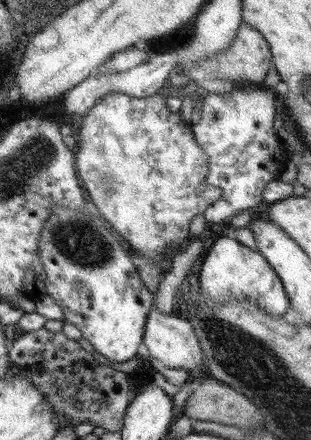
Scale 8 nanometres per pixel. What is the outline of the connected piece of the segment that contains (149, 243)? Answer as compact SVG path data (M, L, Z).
M110 92L110 94L104 94L104 98L98 98L98 102L90 108L86 115L80 119L80 126L76 126L76 152L75 152L75 166L76 172L83 178L84 186L87 187L89 198L93 204L93 209L100 210L97 212L100 217L112 222L112 226L116 226L116 230L120 230L120 235L124 241L129 242L132 246L132 250L136 254L140 254L141 259L146 264L159 262L164 259L165 249L172 242L177 242L182 246L188 238L188 224L190 220L196 216L196 214L203 214L208 206L215 204L222 195L222 190L214 186L205 186L204 178L207 178L208 172L211 170L211 163L208 162L207 154L204 154L202 146L196 142L195 136L192 136L192 130L190 130L190 124L186 124L186 121L182 122L182 118L178 116L178 112L170 112L168 106L166 106L165 96L162 93L153 93L150 96L144 98L136 98L132 95L124 94L124 92Z

